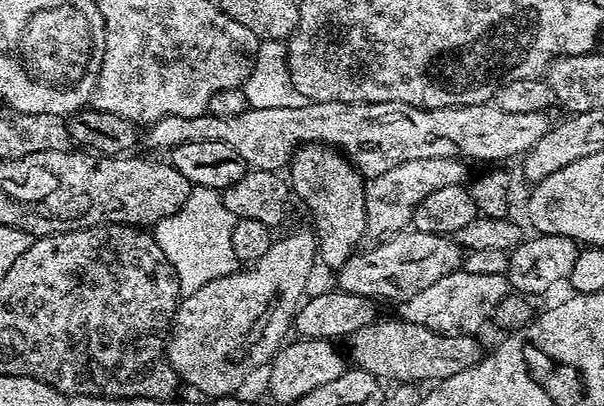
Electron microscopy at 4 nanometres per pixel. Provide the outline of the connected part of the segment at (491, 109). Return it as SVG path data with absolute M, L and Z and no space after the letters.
M304 102L303 104L278 104L274 108L249 108L246 112L242 112L242 116L214 116L213 114L199 114L198 116L162 116L162 120L151 123L143 131L142 142L146 147L152 150L164 150L170 152L178 144L199 144L202 140L214 140L218 144L226 144L230 148L234 148L234 152L238 152L238 156L242 156L245 167L254 170L270 170L280 172L291 163L292 153L297 146L303 146L306 142L319 142L321 146L334 146L361 174L365 179L374 176L382 176L382 172L390 172L390 168L398 168L398 164L406 164L410 160L438 160L439 158L459 158L461 160L469 160L473 158L476 162L488 162L484 164L500 164L503 158L516 158L527 154L530 148L534 148L534 144L538 144L538 140L542 140L542 136L546 136L546 132L554 125L553 119L548 119L549 115L543 110L538 112L502 112L502 108L498 108L492 102L483 102L482 104L470 104L469 106L451 106L450 108L434 108L427 110L426 108L414 108L410 104L398 104L397 102Z

